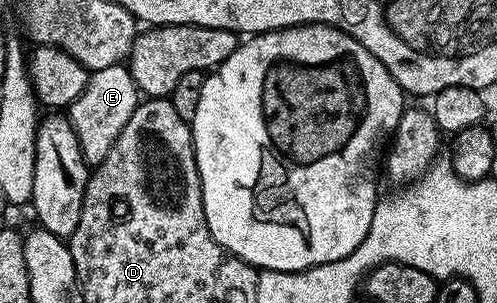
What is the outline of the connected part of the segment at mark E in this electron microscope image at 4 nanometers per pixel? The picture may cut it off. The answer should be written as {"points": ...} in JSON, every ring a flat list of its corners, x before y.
{"points":[[125,63,107,65,107,69,90,74,87,89,83,89,67,109,69,124,79,137,79,149,86,163,96,165,111,153,115,141,119,141,119,133,123,133,123,125,131,121,131,113,135,113,138,102,138,89]]}

